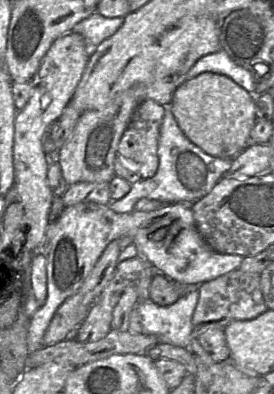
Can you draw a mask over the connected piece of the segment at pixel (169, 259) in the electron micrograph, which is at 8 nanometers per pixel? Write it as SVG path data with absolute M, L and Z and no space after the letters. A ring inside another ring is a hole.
M83 202L65 207L57 225L57 232L49 243L47 255L47 299L30 318L27 334L27 348L30 353L44 346L44 334L57 309L68 297L78 292L107 245L123 236L133 238L133 243L138 248L140 256L152 265L156 272L164 274L180 286L199 286L202 283L213 280L238 269L244 258L240 255L224 254L213 250L200 235L195 224L192 208L186 203L165 204L159 209L149 212L133 210L128 213L117 213L110 208L109 204L103 205L94 202Z

